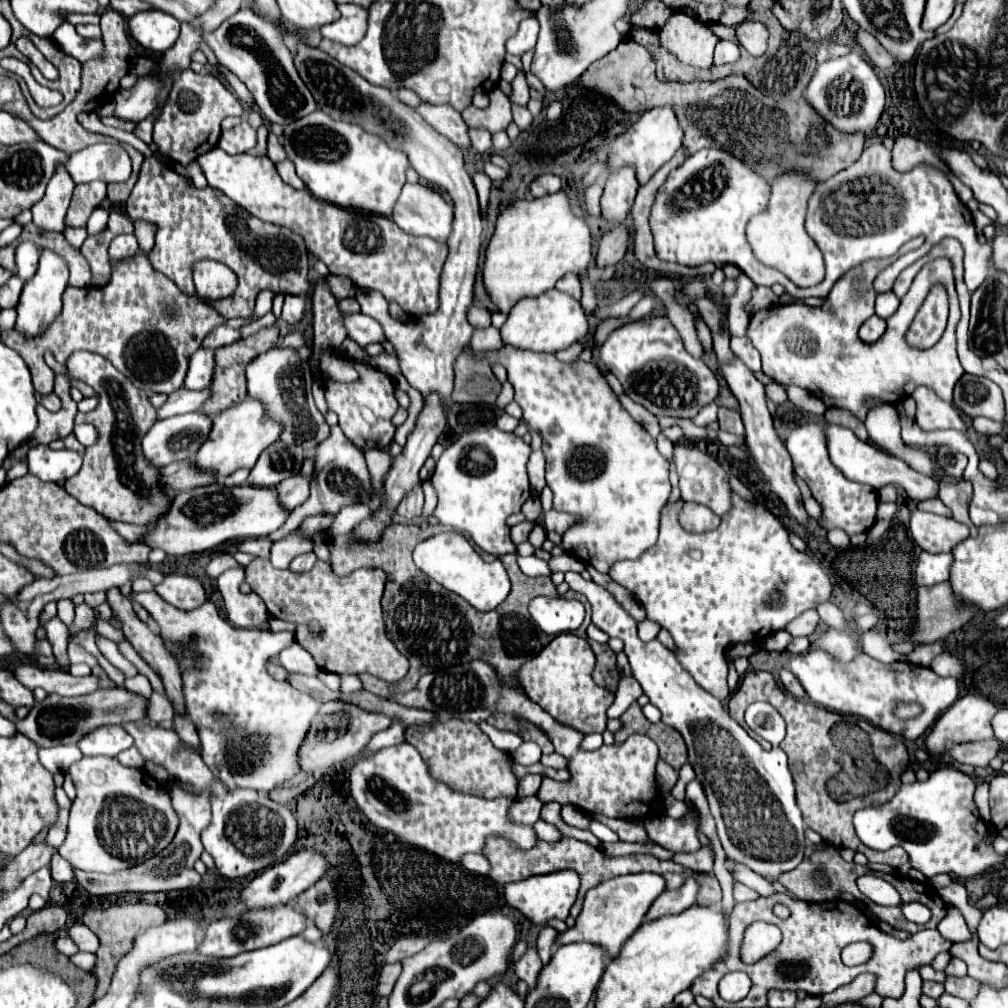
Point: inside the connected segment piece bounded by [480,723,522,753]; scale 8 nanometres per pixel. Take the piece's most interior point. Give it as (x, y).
(508, 741)

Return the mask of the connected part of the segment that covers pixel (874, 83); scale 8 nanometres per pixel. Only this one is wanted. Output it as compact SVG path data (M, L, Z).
M858 49L850 51L844 57L836 57L818 65L804 97L818 109L818 113L822 113L822 117L826 117L826 121L838 125L838 129L844 133L864 131L870 135L876 129L876 123L880 121L886 105L886 91Z

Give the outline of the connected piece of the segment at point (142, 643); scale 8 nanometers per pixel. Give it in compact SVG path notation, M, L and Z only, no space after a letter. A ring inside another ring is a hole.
M112 587L112 589L106 591L106 601L108 601L108 605L112 607L114 617L116 617L116 619L120 621L120 625L122 625L124 637L132 643L132 647L136 649L136 653L160 675L160 679L162 679L162 683L164 683L164 689L166 689L166 697L170 699L170 703L172 703L172 707L174 707L174 713L176 713L176 715L182 715L182 717L188 717L188 713L186 713L186 703L184 703L184 695L182 695L182 675L180 675L180 671L178 671L176 661L170 657L170 653L166 653L166 647L164 647L162 637L156 635L156 633L152 633L150 627L148 627L146 623L142 623L142 621L136 617L130 599L124 597L118 587Z

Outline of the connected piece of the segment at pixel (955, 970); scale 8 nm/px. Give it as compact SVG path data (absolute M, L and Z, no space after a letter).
M950 959L948 967L946 967L948 975L956 975L956 977L964 977L966 975L966 963L962 959Z

